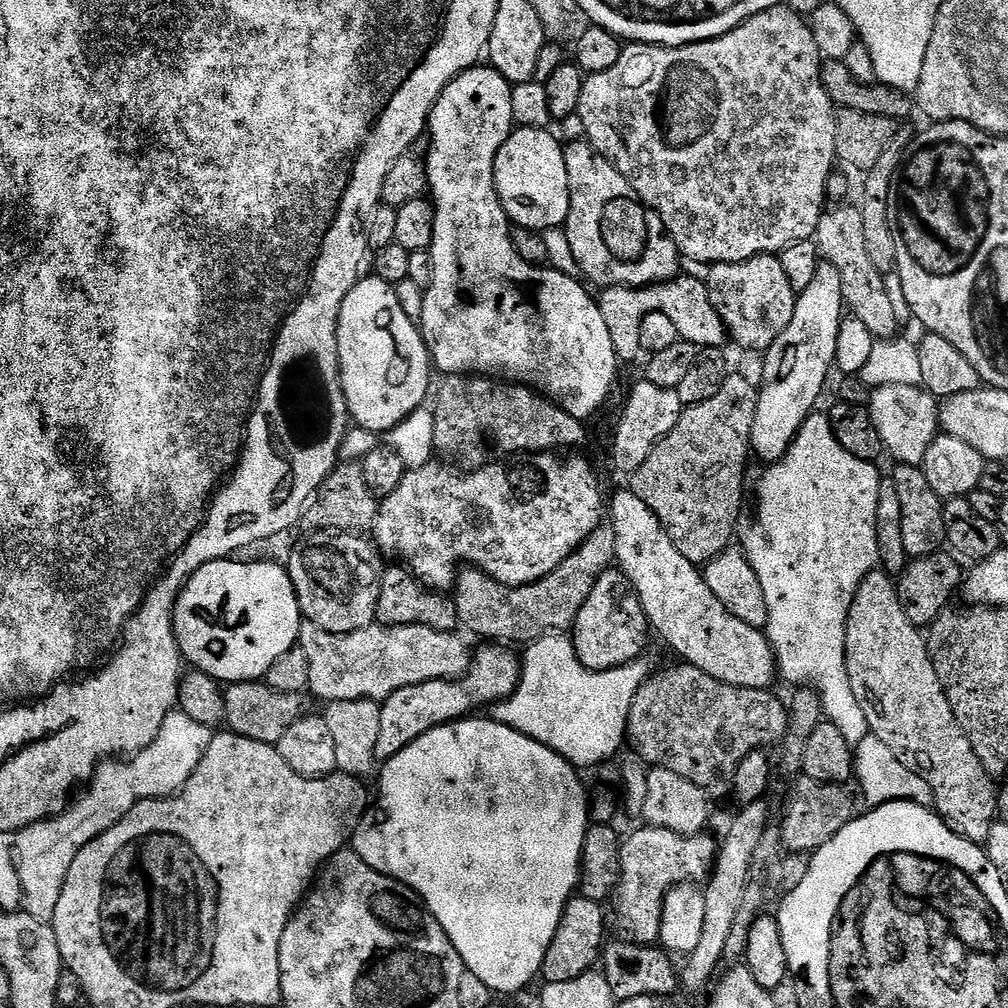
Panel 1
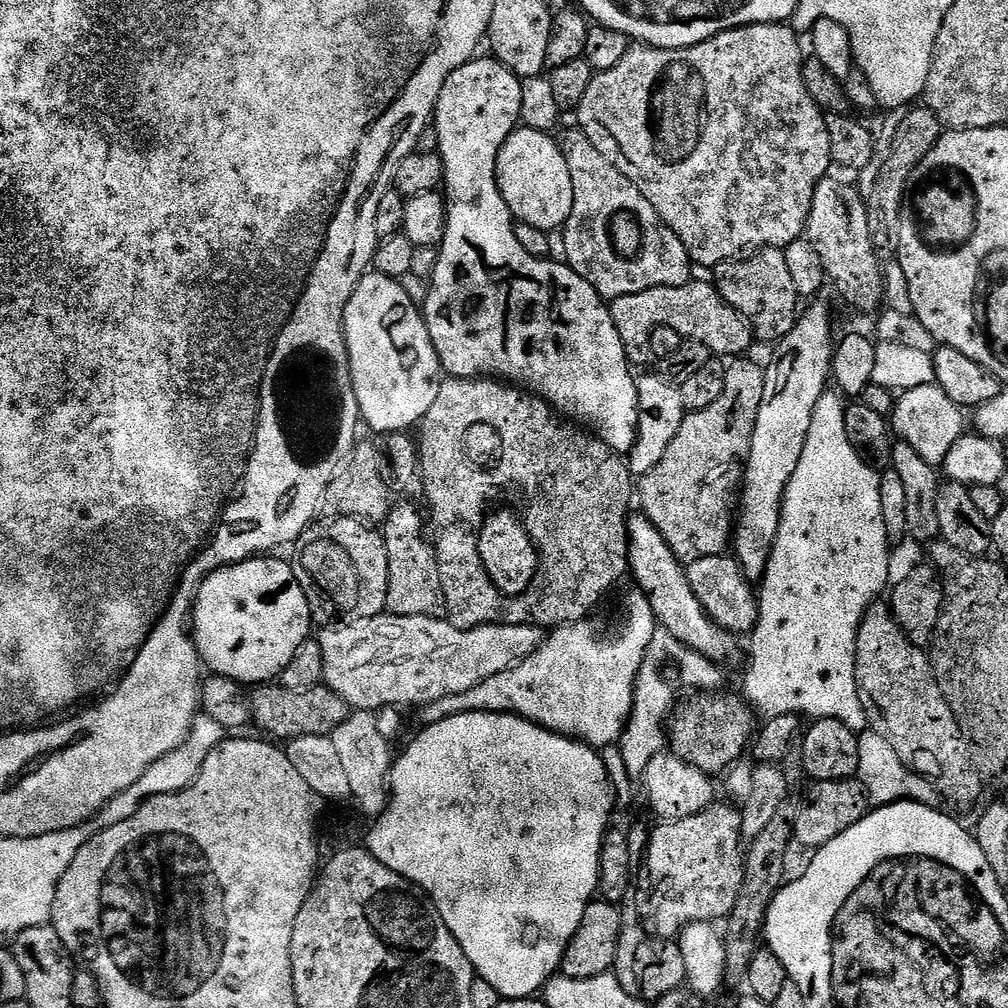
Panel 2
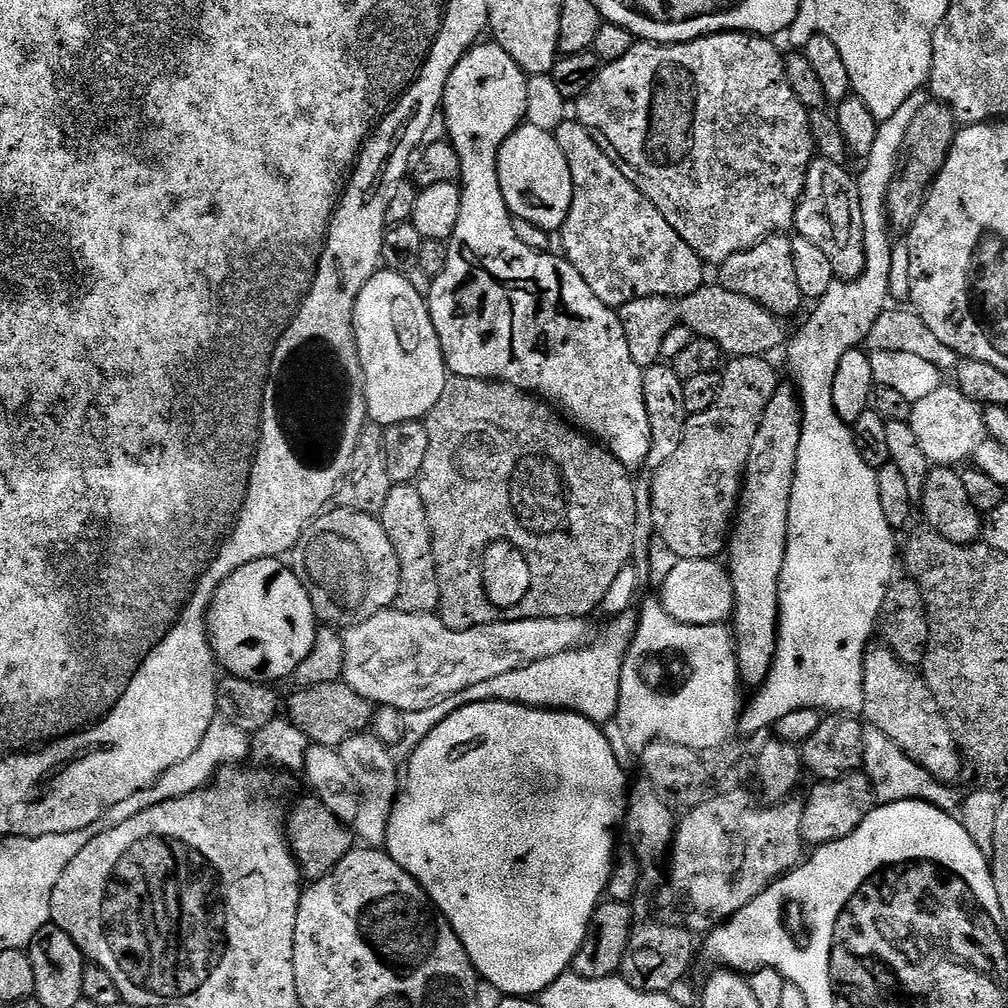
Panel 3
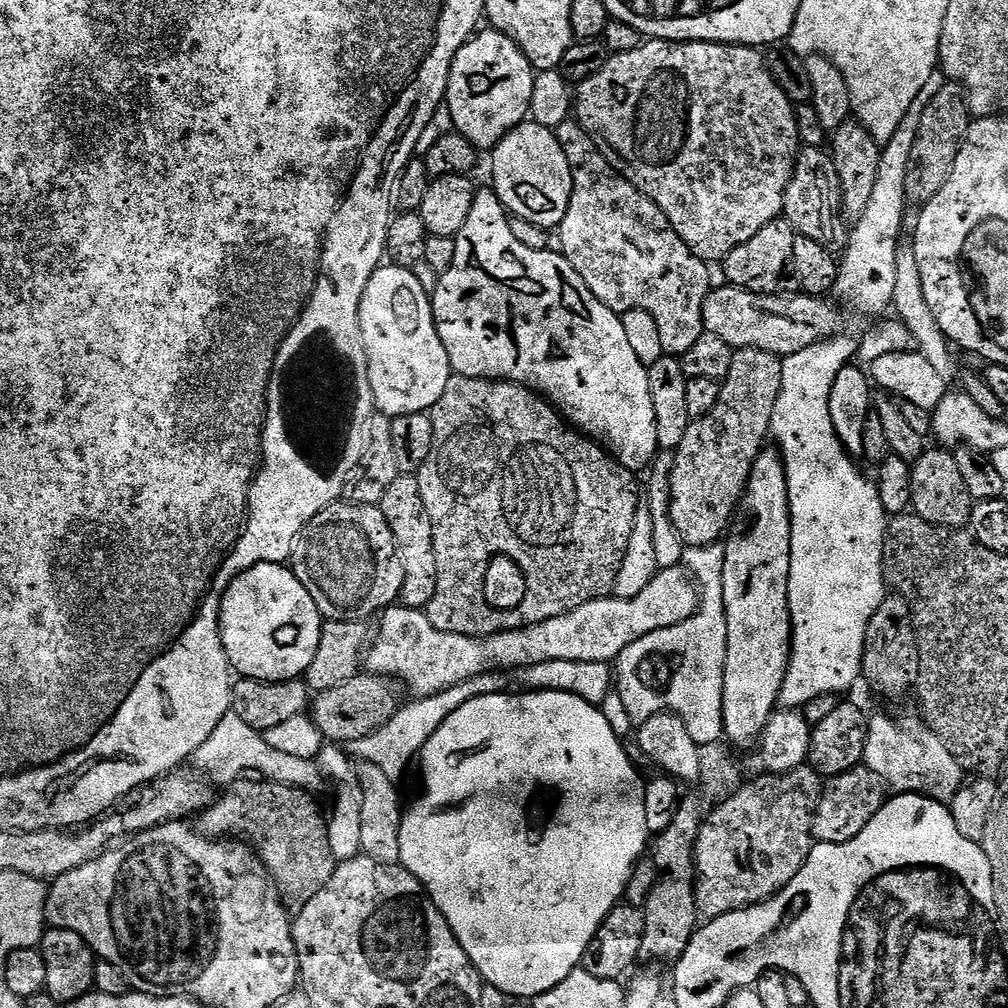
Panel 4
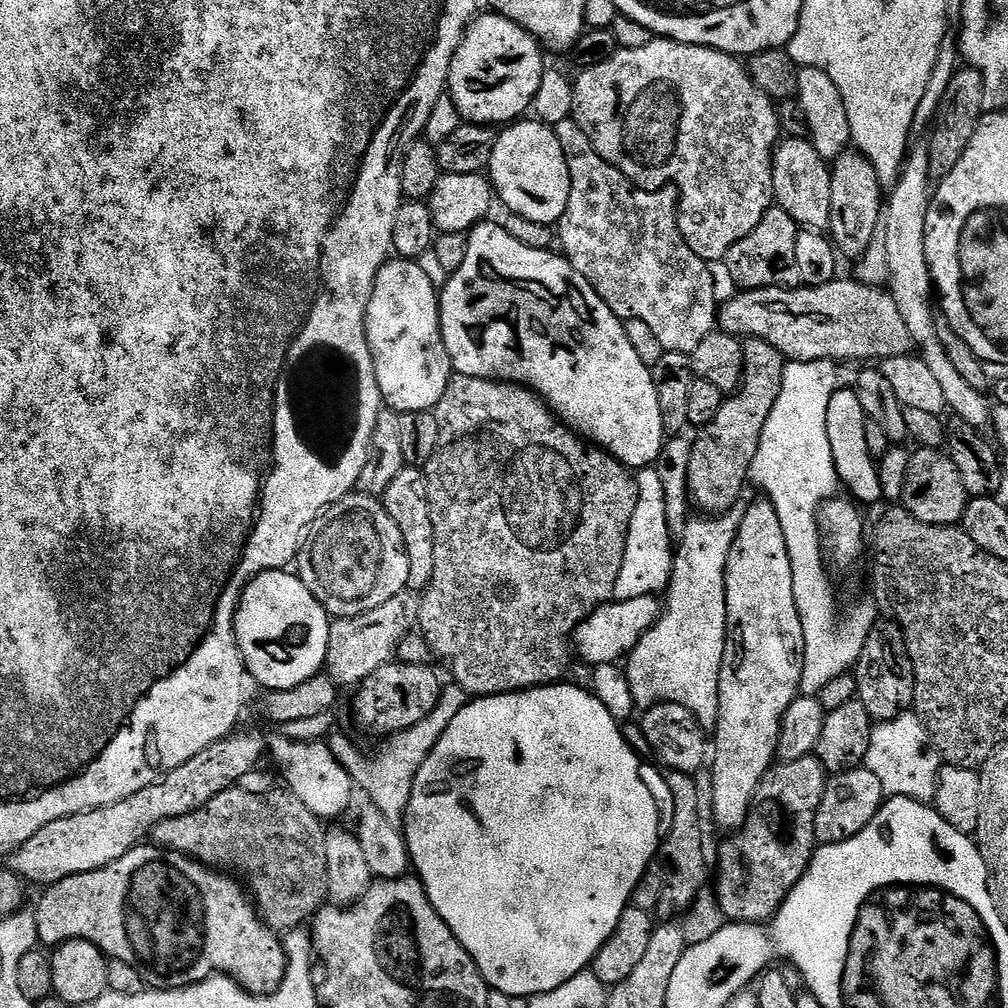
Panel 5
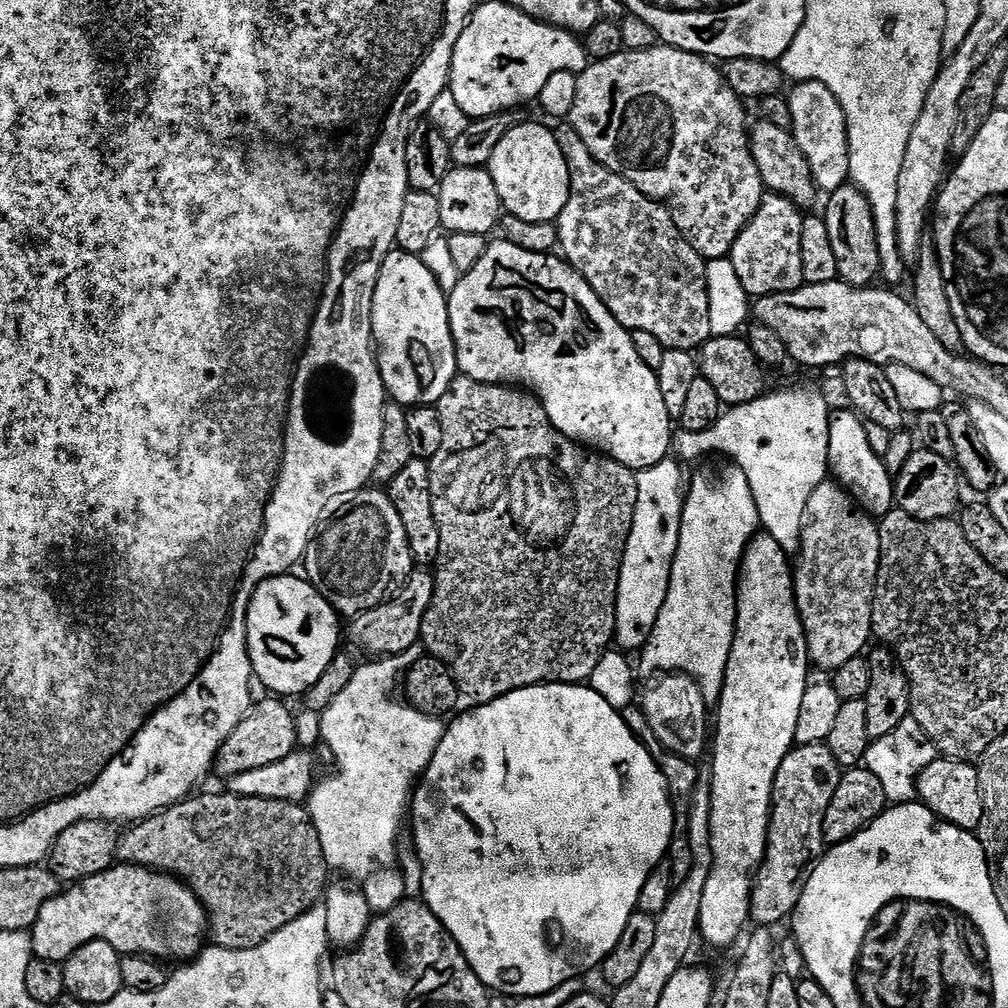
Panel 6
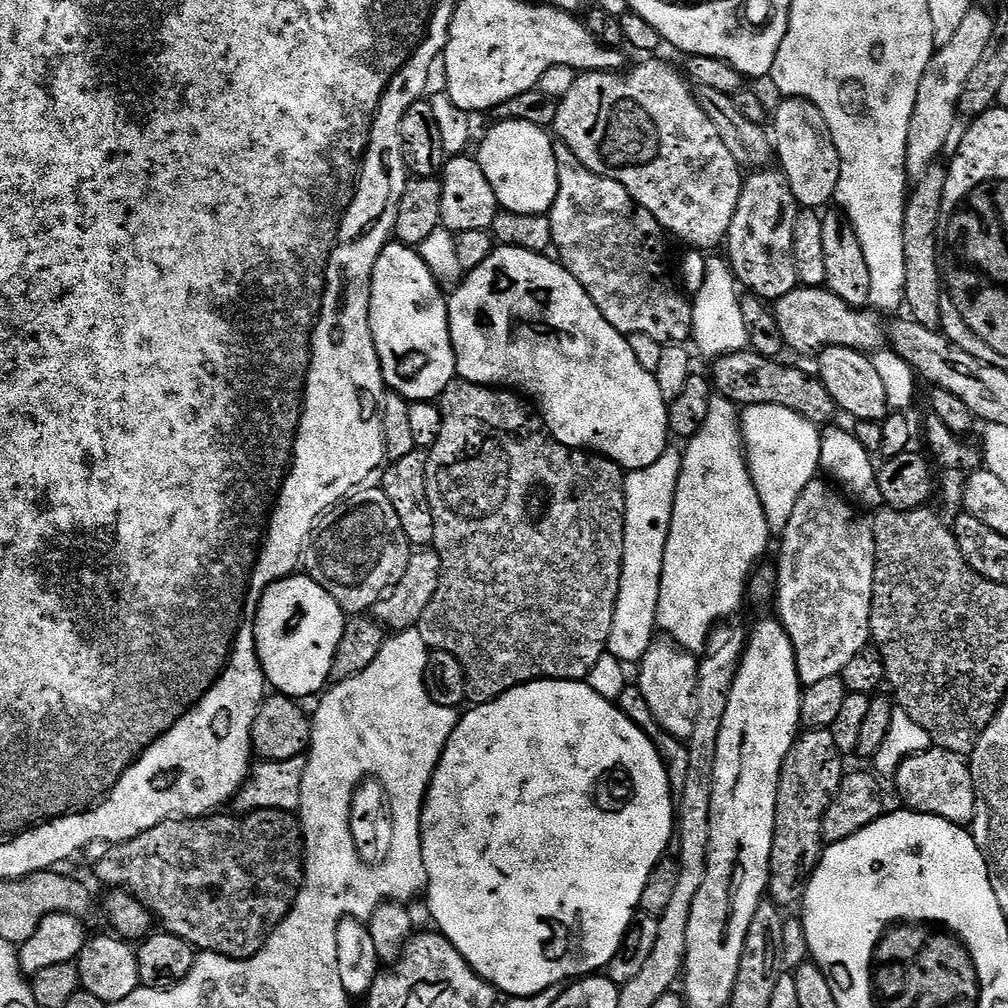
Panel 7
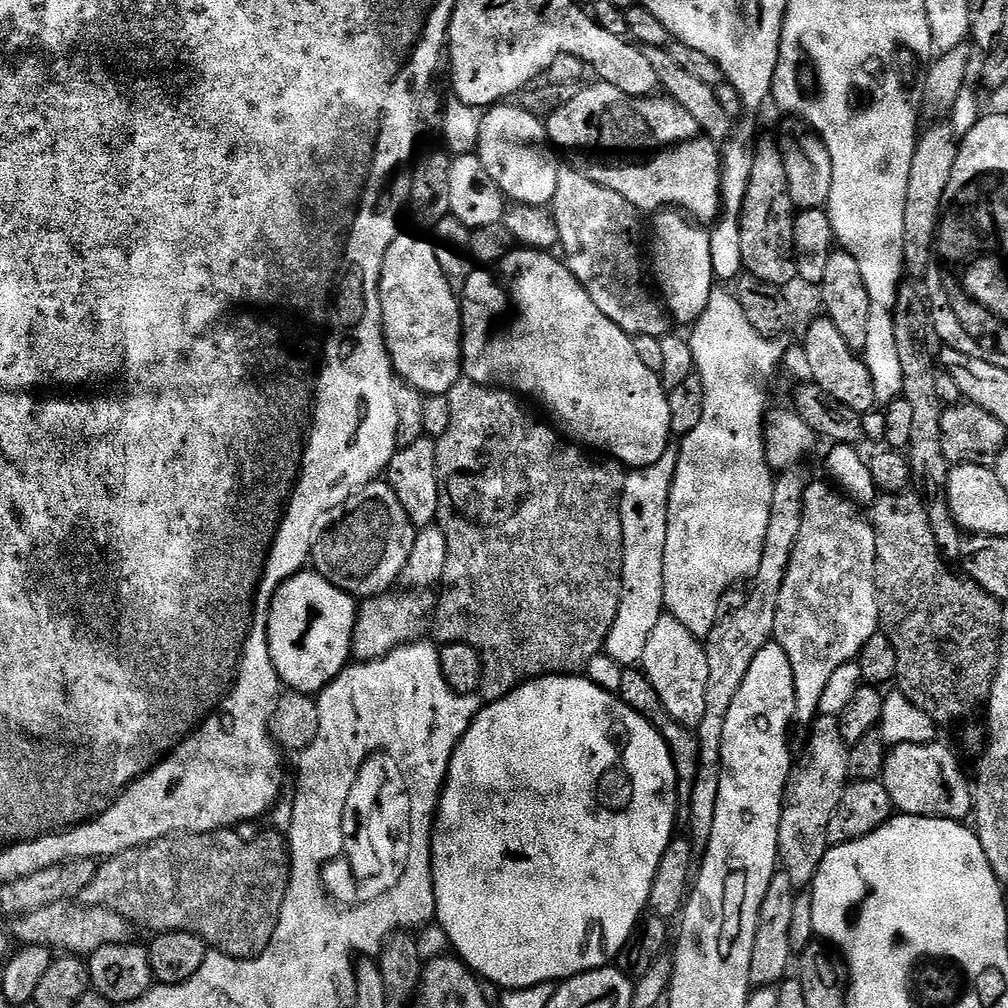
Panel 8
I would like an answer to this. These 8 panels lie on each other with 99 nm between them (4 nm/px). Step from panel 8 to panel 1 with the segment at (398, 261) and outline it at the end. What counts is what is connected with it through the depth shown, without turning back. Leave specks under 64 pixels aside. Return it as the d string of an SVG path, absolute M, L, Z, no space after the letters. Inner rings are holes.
M375 274L365 275L357 280L350 294L346 294L342 302L336 331L342 390L346 394L351 423L355 427L377 434L386 434L391 428L402 423L411 412L421 408L427 401L424 399L427 396L429 399L430 389L433 387L434 365L432 357L428 355L424 334L420 331L417 321L408 317L408 312L396 292L399 291L393 285L378 279Z

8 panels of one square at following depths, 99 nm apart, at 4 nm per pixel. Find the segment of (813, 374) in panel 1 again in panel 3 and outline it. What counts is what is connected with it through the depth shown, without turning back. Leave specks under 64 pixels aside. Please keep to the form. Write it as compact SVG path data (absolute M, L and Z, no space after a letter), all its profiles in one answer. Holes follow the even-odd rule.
M777 387L776 393L762 414L762 426L750 450L748 465L740 489L740 502L736 509L734 523L730 529L730 539L726 545L726 567L734 586L734 610L730 621L736 645L736 661L740 679L745 685L759 686L770 674L770 666L776 653L776 635L780 629L780 599L778 582L782 574L782 562L786 562L786 538L788 537L788 515L790 514L790 494L794 486L794 474L798 462L798 442L800 441L800 397L795 387Z

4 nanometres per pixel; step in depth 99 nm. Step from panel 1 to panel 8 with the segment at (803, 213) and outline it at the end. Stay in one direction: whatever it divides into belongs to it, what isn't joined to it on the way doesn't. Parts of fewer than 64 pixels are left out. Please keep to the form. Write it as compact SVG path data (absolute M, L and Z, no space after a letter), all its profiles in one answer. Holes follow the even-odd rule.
M589 83L586 91L578 94L574 102L566 102L564 108L557 108L555 116L547 117L549 141L554 142L557 149L565 148L570 155L576 156L575 163L590 179L596 180L598 186L619 190L631 204L642 206L645 213L656 214L662 206L684 204L683 211L690 214L693 221L715 221L718 216L718 189L722 186L717 141L701 133L698 122L686 114L677 100L629 98L612 84L595 83Z

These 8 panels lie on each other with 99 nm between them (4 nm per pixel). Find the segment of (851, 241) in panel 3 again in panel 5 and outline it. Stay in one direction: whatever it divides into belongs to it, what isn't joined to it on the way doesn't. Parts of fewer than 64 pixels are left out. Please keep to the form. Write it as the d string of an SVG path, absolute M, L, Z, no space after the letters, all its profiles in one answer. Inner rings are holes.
M781 139L772 158L772 191L775 203L804 230L824 230L830 222L830 186L832 170L829 161L821 158L811 139Z

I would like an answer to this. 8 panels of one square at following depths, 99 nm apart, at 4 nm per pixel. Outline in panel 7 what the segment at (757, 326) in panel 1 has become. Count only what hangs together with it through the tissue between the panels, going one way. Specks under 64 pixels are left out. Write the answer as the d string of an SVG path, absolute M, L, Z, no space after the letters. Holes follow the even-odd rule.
M756 170L752 177L743 181L740 190L740 206L732 218L732 225L726 237L726 259L732 266L732 273L737 281L753 296L765 302L775 302L790 294L800 284L800 275L796 269L794 258L794 226L801 212L801 207L794 198L794 190L790 186L783 171Z

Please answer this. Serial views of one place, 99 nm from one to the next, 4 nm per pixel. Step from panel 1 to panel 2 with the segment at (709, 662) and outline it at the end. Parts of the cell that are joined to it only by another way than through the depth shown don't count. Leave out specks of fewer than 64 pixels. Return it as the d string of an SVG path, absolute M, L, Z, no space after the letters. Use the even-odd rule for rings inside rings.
M643 514L628 517L628 567L631 579L636 579L635 587L641 588L646 598L650 598L657 625L663 631L674 634L674 638L721 666L727 666L739 654L740 644L736 641L739 639L709 616L707 608L692 589L685 565Z

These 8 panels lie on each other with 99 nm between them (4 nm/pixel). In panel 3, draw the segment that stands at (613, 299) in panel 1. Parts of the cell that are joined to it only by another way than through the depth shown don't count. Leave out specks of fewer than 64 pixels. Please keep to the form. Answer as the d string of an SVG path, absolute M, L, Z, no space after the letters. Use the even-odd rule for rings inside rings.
M702 286L689 296L673 298L670 296L651 296L626 302L618 309L626 343L630 346L630 358L642 370L654 366L661 359L662 338L670 330L678 327L689 328L693 337L709 340L720 347L721 353L729 357L763 356L767 357L776 347L783 345L785 321L772 315L770 310L758 306L742 294L734 294L719 286Z

